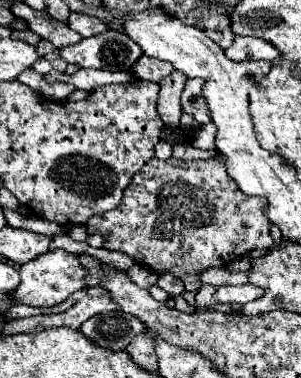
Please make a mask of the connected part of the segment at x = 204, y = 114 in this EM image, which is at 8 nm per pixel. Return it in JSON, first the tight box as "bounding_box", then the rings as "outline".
{"bounding_box":[182,78,210,124],"outline":[[[192,78],[186,82],[184,92],[182,92],[182,110],[188,112],[200,124],[208,124],[210,122],[210,110],[206,106],[204,96],[202,96],[202,86],[204,86],[202,78]]]}

